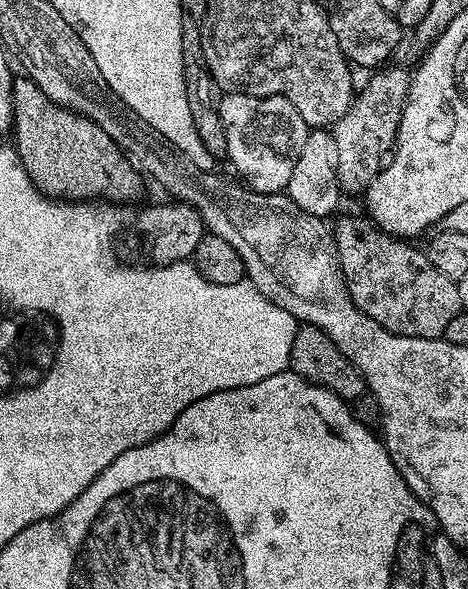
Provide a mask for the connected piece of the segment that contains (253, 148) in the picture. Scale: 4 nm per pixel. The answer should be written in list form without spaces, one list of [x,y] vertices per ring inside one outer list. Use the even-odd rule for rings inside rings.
[[[227,93],[221,101],[221,121],[227,142],[226,158],[243,174],[242,182],[260,195],[286,192],[309,130],[301,113],[281,95]]]

